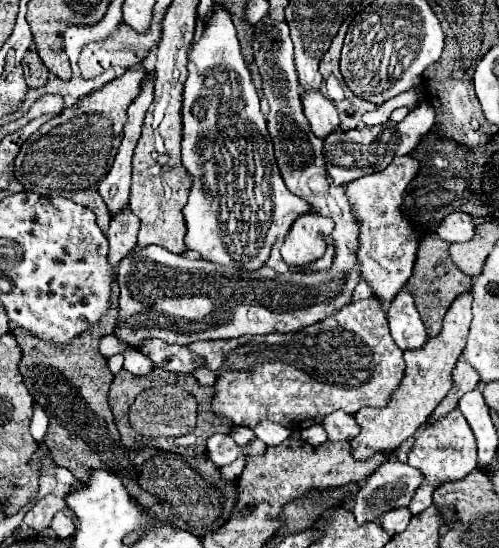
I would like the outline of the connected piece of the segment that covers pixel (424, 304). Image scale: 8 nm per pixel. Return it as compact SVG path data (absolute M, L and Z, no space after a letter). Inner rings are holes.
M428 234L418 244L414 274L408 280L408 288L412 290L412 294L416 298L416 308L424 320L424 326L426 326L426 332L430 338L440 334L444 314L450 308L452 300L456 300L456 296L462 296L464 292L470 292L470 288L472 288L472 278L466 276L464 272L460 272L460 268L452 262L452 258L448 254L448 248L450 248L450 244L446 240L442 240L436 234Z

